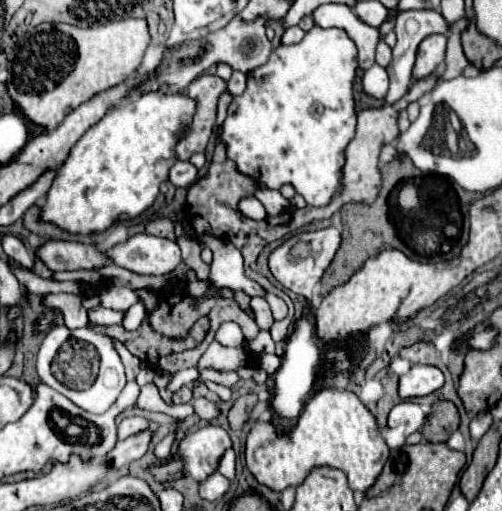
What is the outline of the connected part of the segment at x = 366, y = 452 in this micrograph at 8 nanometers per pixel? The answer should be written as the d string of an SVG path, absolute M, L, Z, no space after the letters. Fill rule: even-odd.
M338 388L318 390L306 402L304 412L290 432L278 432L272 424L256 424L246 438L246 464L250 472L260 484L274 492L300 486L318 466L342 470L352 490L366 492L380 476L388 460L388 452L390 450L370 410L354 392Z

